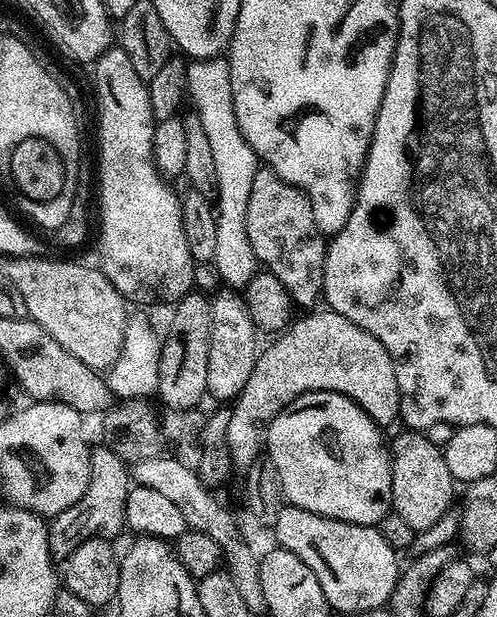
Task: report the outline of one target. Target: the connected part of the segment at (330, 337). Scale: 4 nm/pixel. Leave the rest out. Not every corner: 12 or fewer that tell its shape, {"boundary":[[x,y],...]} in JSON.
{"boundary":[[330,307],[256,357],[230,406],[232,458],[254,458],[271,420],[306,393],[400,420],[389,351]]}

